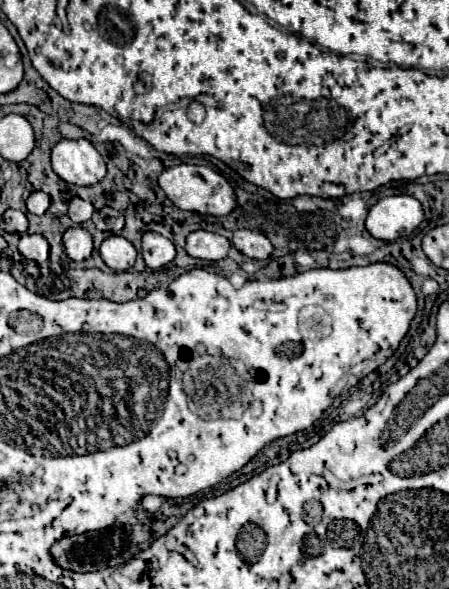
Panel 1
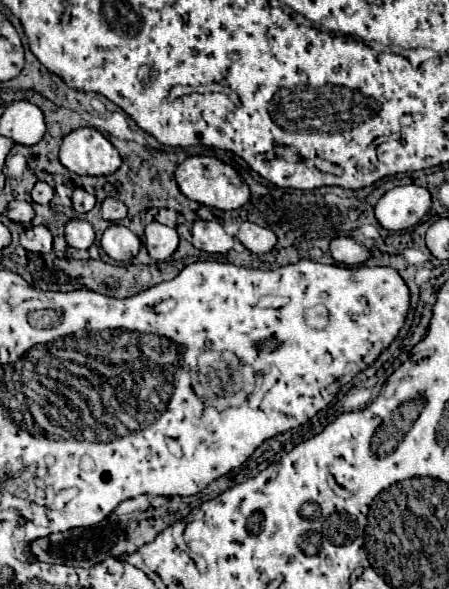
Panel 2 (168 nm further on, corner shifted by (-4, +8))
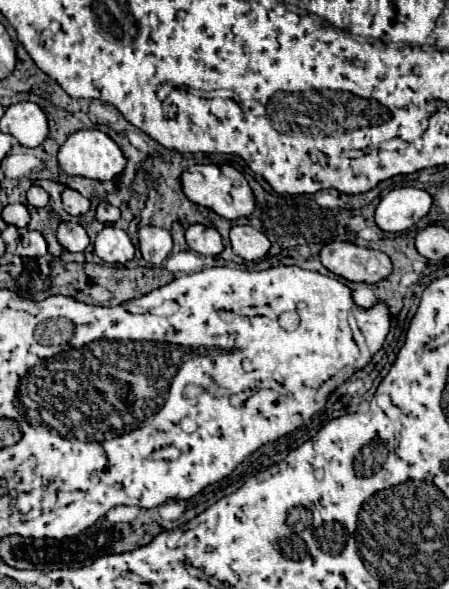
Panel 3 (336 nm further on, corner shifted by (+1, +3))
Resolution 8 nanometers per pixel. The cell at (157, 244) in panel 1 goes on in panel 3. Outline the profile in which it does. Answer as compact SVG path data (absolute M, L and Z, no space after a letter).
M153 225L143 227L143 229L139 229L139 249L147 263L161 265L173 249L171 233L165 229L153 227Z

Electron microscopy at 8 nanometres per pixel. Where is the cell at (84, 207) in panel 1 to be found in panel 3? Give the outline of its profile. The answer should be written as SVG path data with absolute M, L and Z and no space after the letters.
M65 189L65 191L63 191L63 207L65 207L65 211L67 211L69 215L83 215L83 213L89 211L91 203L89 203L89 199L85 199L79 191L75 191L75 189Z

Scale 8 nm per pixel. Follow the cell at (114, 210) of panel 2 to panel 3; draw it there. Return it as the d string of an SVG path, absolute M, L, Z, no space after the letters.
M99 203L99 207L97 207L97 221L99 223L115 223L115 221L119 221L119 209L117 207L113 207L113 205L109 205L109 203Z

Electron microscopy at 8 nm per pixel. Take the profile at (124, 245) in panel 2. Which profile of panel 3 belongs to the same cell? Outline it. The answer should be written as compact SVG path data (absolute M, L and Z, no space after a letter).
M107 225L95 239L95 253L111 265L123 265L133 259L135 247L125 231Z

